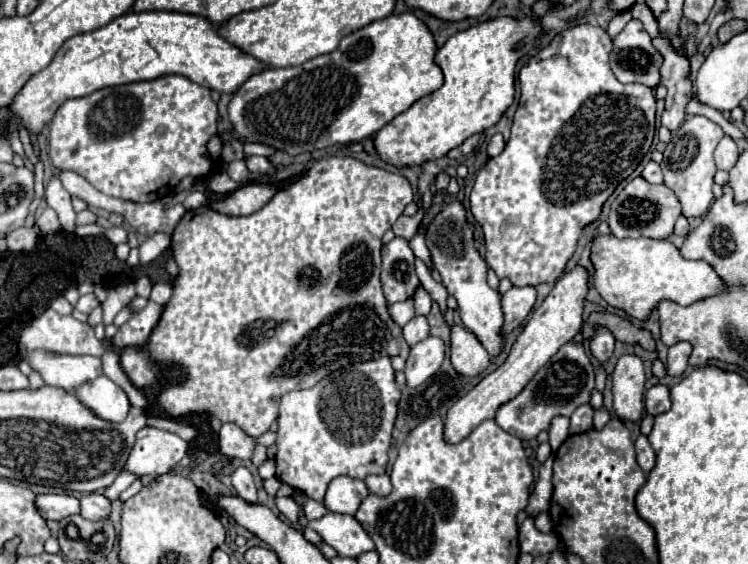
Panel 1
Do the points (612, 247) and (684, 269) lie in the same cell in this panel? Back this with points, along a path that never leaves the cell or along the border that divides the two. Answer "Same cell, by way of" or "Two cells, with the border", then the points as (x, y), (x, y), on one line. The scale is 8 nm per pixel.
Same cell, by way of (648, 266)

